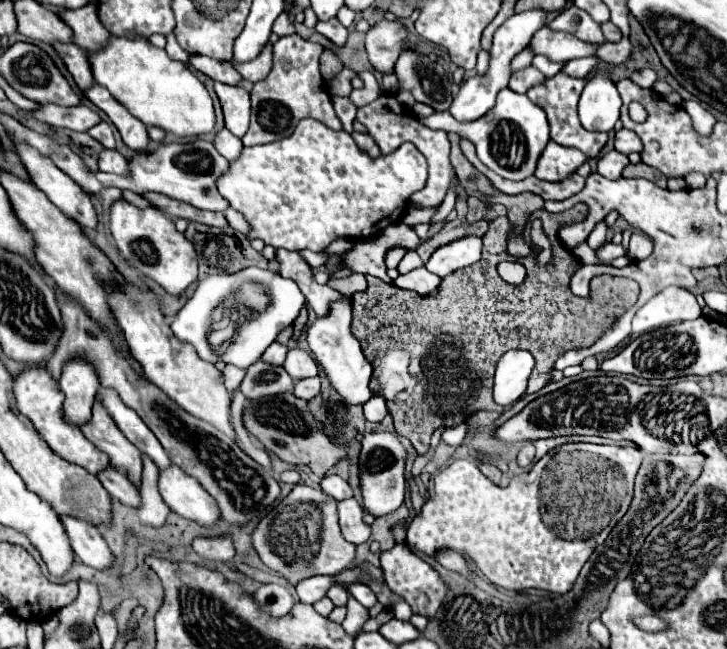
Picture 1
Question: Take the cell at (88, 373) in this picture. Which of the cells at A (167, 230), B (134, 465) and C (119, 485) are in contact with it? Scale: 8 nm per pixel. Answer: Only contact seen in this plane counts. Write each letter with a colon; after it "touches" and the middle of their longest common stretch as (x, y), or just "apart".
A: apart
B: touches (90, 415)
C: apart

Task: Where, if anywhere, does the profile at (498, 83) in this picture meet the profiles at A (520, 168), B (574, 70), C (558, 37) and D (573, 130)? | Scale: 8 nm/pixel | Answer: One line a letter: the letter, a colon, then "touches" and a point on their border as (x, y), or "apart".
A: touches (482, 115)
B: apart
C: touches (534, 33)
D: apart

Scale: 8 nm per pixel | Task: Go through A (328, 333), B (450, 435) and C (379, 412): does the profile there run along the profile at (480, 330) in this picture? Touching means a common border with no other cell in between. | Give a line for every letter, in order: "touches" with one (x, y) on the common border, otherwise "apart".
A: touches (361, 349)
B: touches (454, 426)
C: touches (384, 400)

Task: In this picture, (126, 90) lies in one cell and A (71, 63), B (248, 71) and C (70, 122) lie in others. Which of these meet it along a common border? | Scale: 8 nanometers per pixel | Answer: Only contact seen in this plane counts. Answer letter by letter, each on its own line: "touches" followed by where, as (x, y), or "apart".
A: touches (90, 67)
B: apart
C: apart

